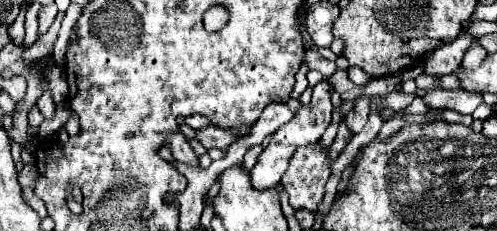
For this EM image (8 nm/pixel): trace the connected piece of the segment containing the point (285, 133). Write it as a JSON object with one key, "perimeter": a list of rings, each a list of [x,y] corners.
{"perimeter":[[[319,81],[315,87],[313,87],[313,97],[311,97],[311,103],[307,107],[301,107],[295,117],[285,123],[283,127],[279,127],[273,135],[271,135],[271,141],[269,145],[261,151],[259,159],[257,159],[257,165],[253,165],[253,169],[249,171],[251,175],[251,185],[257,189],[257,191],[267,191],[271,187],[275,187],[283,173],[287,171],[287,163],[291,159],[291,155],[295,153],[297,147],[301,145],[309,145],[311,141],[317,141],[321,139],[323,131],[327,129],[329,121],[331,121],[331,111],[333,111],[333,103],[331,103],[331,95],[329,95],[329,85],[327,81]]]}

